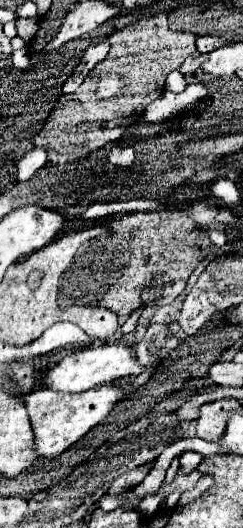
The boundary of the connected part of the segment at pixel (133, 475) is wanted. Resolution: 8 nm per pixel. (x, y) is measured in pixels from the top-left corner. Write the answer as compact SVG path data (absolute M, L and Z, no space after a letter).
M147 462L147 464L143 464L143 466L137 466L137 468L133 468L133 470L121 474L121 476L115 480L115 484L107 490L107 494L113 494L113 492L121 490L121 488L127 486L127 484L137 484L137 482L141 482L141 480L147 476L147 472L151 470L151 466L153 466L153 462Z

